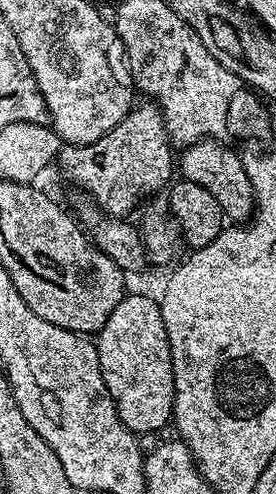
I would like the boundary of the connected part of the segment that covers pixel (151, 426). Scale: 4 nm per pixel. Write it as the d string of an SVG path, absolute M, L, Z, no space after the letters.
M127 294L96 335L96 344L101 374L116 403L121 422L136 435L150 433L168 425L174 410L175 376L172 375L171 348L168 346L161 304L146 296Z

